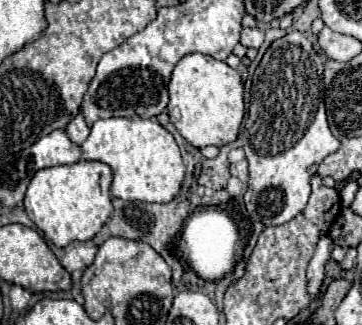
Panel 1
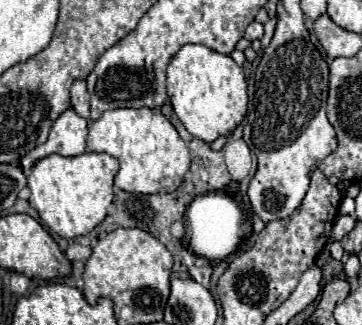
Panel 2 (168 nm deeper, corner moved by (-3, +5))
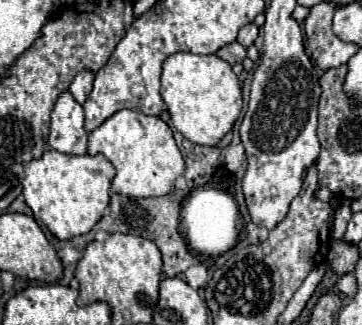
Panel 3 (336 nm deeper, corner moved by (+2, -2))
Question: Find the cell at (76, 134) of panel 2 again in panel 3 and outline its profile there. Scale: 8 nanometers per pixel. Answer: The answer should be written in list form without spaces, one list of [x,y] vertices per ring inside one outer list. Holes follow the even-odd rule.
[[[69,90],[59,94],[53,114],[49,146],[63,154],[85,154],[87,132],[83,130],[83,108]]]

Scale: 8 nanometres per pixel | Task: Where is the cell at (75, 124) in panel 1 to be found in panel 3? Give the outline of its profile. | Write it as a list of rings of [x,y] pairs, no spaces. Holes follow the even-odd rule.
[[[83,70],[83,72],[79,72],[79,74],[75,76],[75,80],[71,82],[69,92],[75,96],[75,100],[77,100],[79,104],[83,104],[83,102],[87,100],[87,96],[89,96],[89,92],[91,92],[91,88],[93,88],[93,80],[95,80],[95,74],[93,74],[91,70]]]

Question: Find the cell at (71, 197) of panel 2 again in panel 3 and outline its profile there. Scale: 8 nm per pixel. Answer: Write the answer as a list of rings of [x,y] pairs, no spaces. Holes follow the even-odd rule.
[[[45,150],[39,160],[25,164],[23,196],[27,206],[51,230],[51,234],[55,234],[59,240],[71,240],[87,234],[103,216],[103,210],[109,206],[113,176],[115,168],[103,154],[75,156]]]

